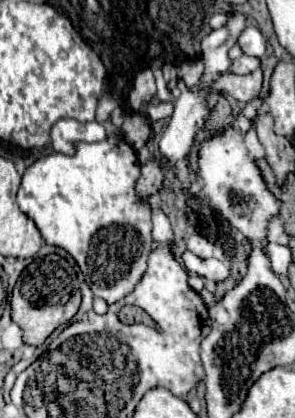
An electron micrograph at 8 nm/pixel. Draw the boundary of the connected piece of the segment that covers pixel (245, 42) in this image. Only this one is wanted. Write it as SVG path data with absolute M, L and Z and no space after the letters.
M249 26L243 30L243 34L239 36L239 42L241 50L247 54L247 56L255 56L255 58L263 58L265 50L267 50L267 38L261 34L259 28L255 26Z

